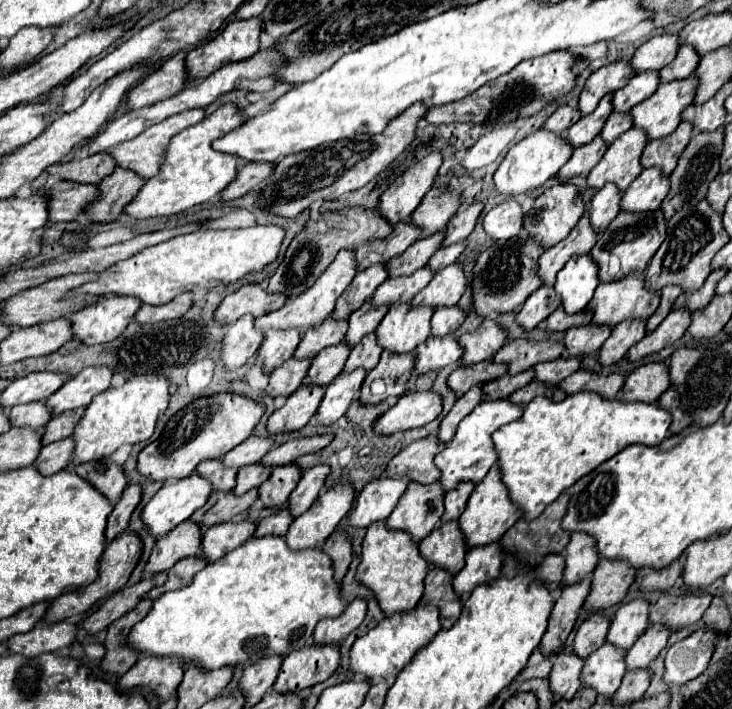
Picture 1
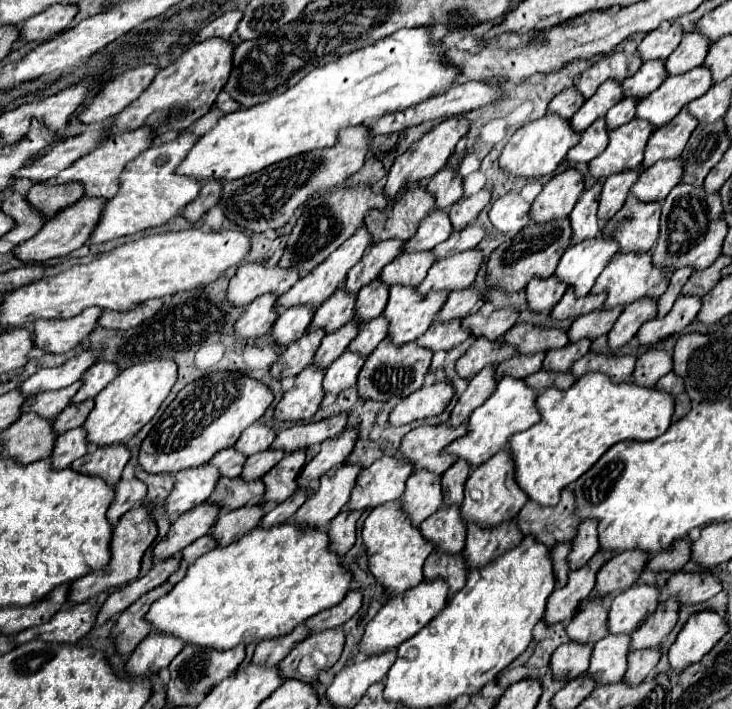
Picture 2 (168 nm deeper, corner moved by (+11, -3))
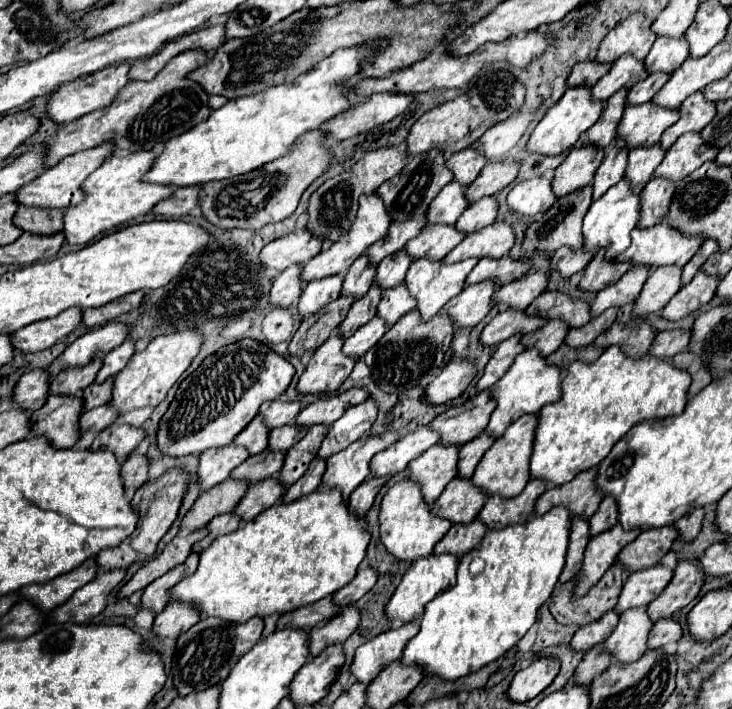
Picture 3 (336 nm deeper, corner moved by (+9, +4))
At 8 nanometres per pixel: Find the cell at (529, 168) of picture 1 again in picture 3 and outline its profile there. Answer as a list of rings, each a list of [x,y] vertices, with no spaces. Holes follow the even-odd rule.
[[[569,88],[561,100],[553,106],[547,108],[545,116],[539,120],[539,124],[535,126],[535,130],[531,132],[525,150],[529,154],[543,154],[543,156],[557,156],[563,154],[565,150],[569,150],[581,136],[581,132],[589,130],[601,116],[605,102],[595,102],[591,100],[591,90],[589,88]]]

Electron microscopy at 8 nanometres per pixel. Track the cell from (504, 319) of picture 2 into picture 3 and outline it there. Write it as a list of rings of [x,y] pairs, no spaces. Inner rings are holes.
[[[535,272],[497,288],[493,302],[495,306],[503,304],[505,308],[511,310],[525,310],[545,290],[545,286],[547,286],[547,274]]]

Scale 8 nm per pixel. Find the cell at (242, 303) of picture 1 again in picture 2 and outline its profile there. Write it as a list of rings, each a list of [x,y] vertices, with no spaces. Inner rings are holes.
[[[245,263],[231,279],[227,295],[233,305],[249,305],[265,293],[273,293],[277,297],[283,295],[297,279],[299,271],[295,267],[283,269],[279,265],[269,267],[267,263]]]

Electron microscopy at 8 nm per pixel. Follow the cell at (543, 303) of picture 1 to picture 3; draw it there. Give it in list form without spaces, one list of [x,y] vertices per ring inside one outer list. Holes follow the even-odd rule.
[[[559,248],[551,256],[551,270],[557,270],[561,278],[571,278],[573,274],[581,272],[591,258],[593,258],[593,252],[587,252],[585,248],[579,248],[579,250]]]

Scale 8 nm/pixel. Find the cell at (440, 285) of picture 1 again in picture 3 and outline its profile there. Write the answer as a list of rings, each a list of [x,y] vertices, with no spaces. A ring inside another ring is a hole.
[[[495,222],[481,232],[467,234],[459,246],[455,246],[445,258],[445,264],[455,264],[459,260],[467,260],[471,256],[491,256],[493,260],[505,256],[515,242],[515,234],[507,222]]]

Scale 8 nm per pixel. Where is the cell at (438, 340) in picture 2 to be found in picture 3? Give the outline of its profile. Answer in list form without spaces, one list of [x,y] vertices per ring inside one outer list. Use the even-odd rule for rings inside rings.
[[[481,282],[475,286],[463,288],[459,296],[451,298],[445,304],[443,312],[451,318],[455,328],[473,328],[491,310],[493,290],[495,290],[493,282]]]

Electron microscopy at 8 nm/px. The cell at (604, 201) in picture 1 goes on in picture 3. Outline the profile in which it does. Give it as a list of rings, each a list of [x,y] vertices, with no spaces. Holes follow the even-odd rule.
[[[659,144],[645,146],[645,148],[633,148],[629,152],[625,180],[629,182],[629,186],[635,194],[639,194],[643,190],[643,186],[651,180],[655,168],[663,160],[663,156],[665,156],[665,150],[661,150]]]

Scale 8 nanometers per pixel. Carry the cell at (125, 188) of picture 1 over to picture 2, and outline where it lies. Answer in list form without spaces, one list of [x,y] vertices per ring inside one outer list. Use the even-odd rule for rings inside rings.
[[[81,199],[77,205],[67,207],[61,215],[57,215],[57,219],[53,219],[53,223],[45,223],[35,237],[13,247],[11,253],[19,261],[49,261],[55,257],[69,255],[71,251],[75,251],[87,243],[89,231],[93,231],[93,223],[97,223],[97,215],[101,215],[103,201],[105,199]]]

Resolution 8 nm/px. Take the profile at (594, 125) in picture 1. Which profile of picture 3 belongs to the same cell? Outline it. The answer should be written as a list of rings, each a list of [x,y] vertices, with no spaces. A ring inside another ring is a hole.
[[[621,56],[613,62],[611,70],[591,88],[593,100],[607,100],[611,94],[619,92],[621,88],[631,88],[637,82],[641,82],[647,72],[643,72],[643,62],[635,60],[633,56]]]

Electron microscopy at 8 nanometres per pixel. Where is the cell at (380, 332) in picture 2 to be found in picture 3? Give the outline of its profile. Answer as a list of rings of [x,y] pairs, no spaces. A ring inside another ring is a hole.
[[[405,284],[385,290],[383,298],[377,306],[377,316],[385,320],[387,326],[393,326],[403,314],[407,314],[409,310],[415,308],[415,300],[409,296]]]

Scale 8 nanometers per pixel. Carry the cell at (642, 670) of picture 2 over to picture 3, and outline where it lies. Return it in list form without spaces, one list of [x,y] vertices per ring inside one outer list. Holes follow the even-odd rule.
[[[669,618],[669,620],[659,620],[653,624],[649,638],[647,638],[647,648],[649,650],[657,650],[663,648],[665,644],[669,644],[671,640],[679,640],[681,638],[681,626]]]

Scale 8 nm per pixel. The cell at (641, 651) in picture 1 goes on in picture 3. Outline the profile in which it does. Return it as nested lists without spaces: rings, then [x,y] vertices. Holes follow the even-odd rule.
[[[681,560],[667,588],[661,592],[659,598],[655,598],[647,606],[651,622],[657,622],[661,618],[671,618],[675,612],[685,608],[699,594],[701,586],[703,586],[703,574],[697,568],[697,564]]]

